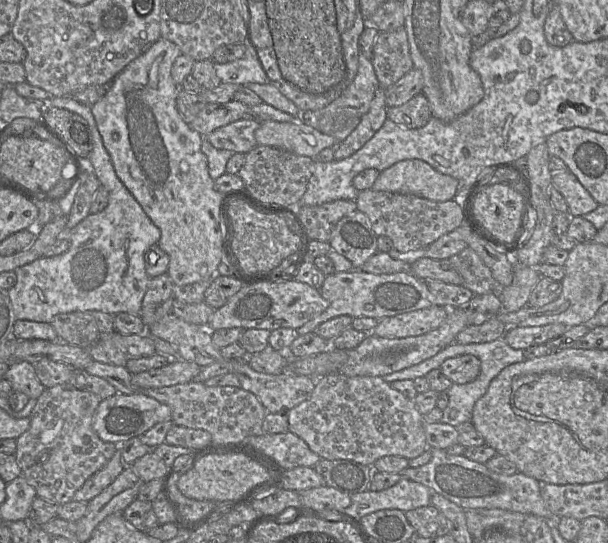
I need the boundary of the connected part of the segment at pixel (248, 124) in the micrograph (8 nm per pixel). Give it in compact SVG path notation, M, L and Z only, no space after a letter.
M240 119L222 126L204 136L217 149L246 154L256 145L255 131L260 122L252 119Z

